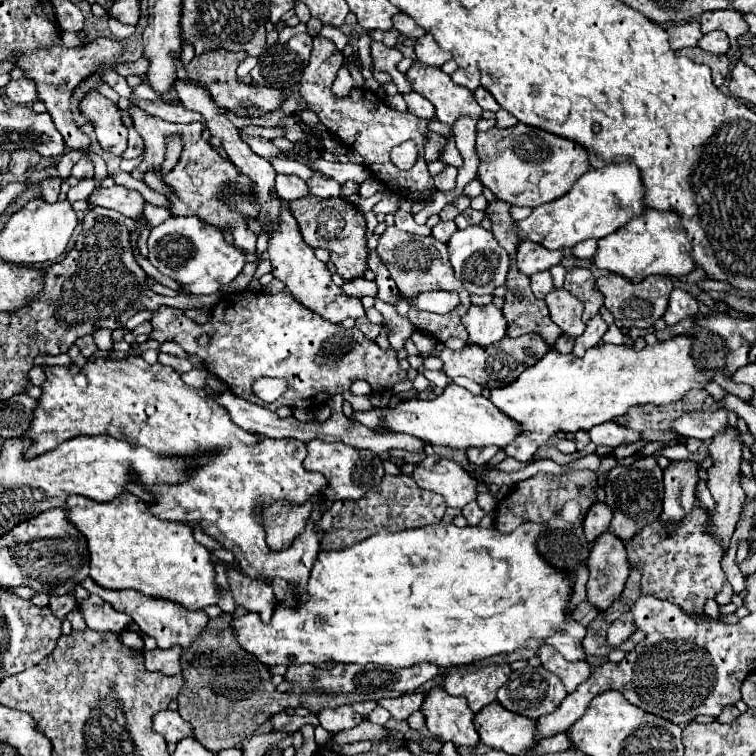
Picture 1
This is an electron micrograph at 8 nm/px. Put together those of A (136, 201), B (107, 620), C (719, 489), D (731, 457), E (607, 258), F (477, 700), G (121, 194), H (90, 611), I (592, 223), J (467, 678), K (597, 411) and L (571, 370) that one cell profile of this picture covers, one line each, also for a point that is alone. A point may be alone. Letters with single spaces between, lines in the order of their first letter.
A G
B H
C D
E
F J
I
K L

